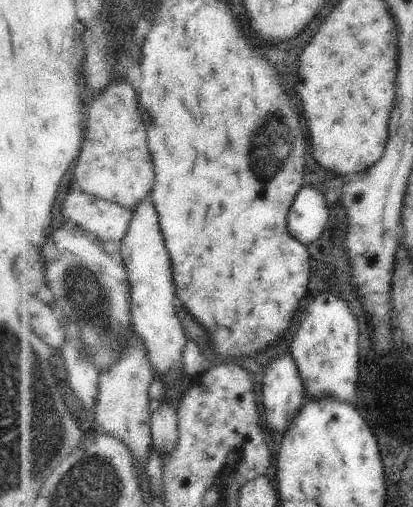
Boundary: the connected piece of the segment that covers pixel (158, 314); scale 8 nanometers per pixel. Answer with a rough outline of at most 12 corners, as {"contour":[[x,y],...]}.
{"contour":[[152,201],[136,209],[120,255],[133,323],[179,405],[188,335]]}

